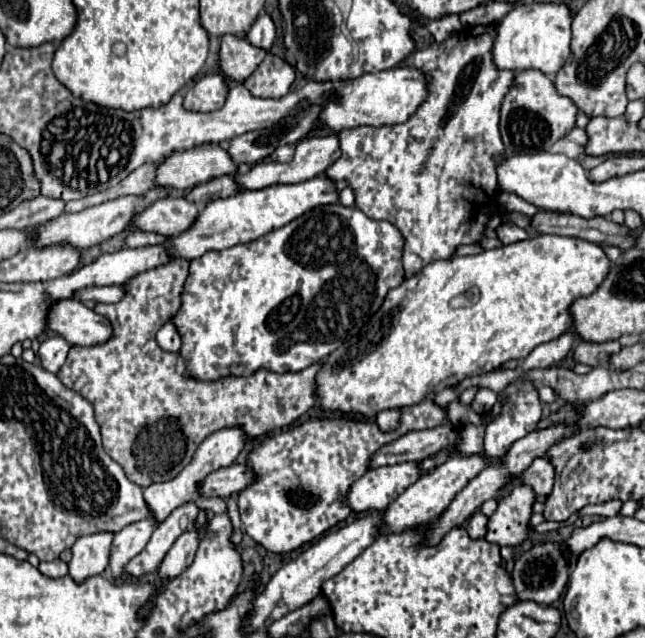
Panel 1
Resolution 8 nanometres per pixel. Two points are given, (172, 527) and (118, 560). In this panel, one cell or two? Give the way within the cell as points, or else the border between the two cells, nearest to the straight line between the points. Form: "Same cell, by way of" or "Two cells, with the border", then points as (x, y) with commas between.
Two cells, with the border (125, 575), (126, 565), (144, 550), (157, 524)

